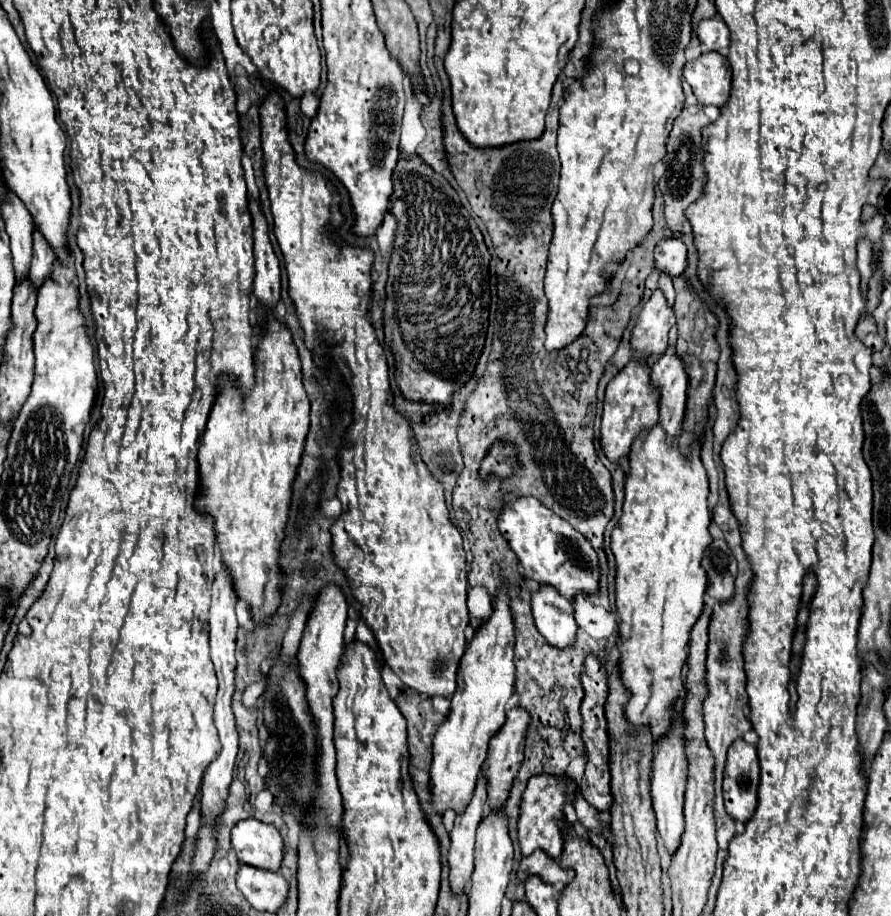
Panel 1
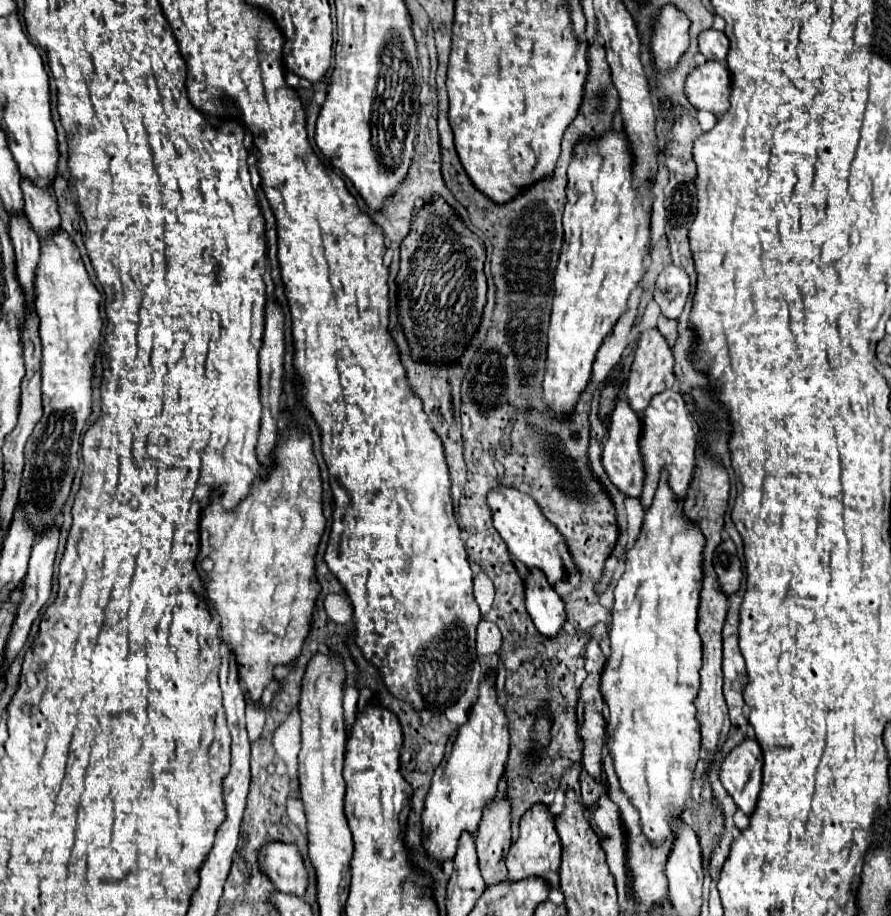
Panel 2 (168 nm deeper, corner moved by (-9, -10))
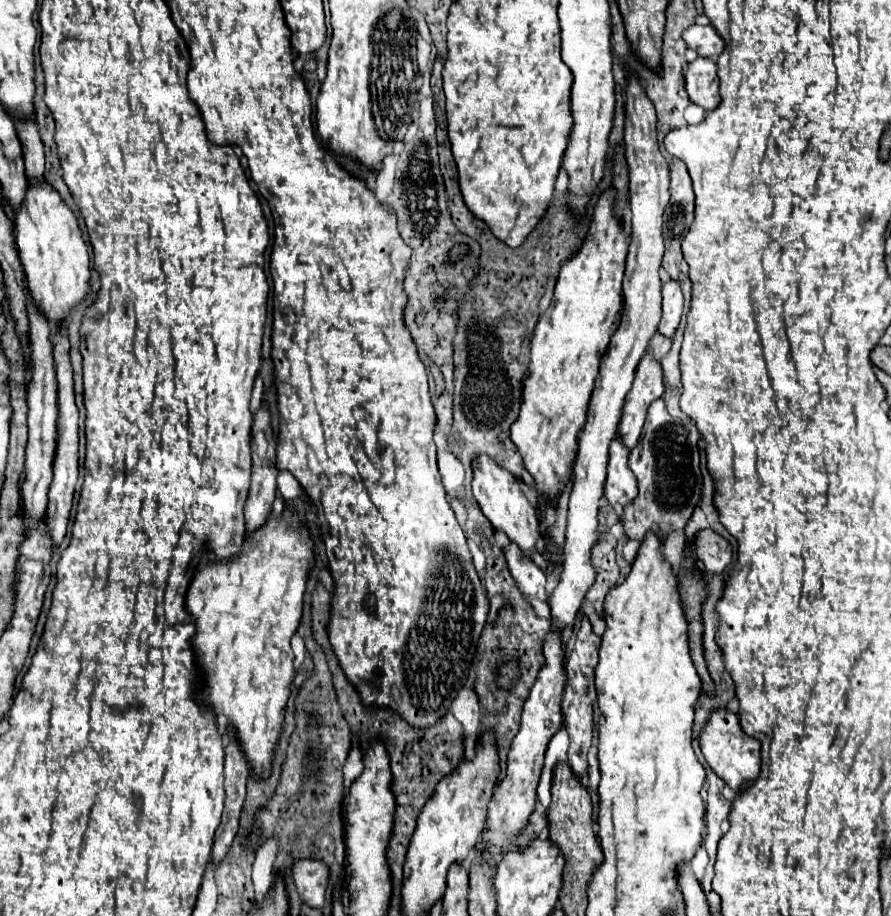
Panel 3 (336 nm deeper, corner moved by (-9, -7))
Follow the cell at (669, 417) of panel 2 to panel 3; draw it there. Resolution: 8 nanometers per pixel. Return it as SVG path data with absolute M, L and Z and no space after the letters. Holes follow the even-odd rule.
M658 398L650 404L648 408L648 416L646 416L646 424L640 436L638 446L630 452L630 470L634 472L636 480L638 480L638 496L636 500L632 500L630 504L624 506L624 514L622 514L622 522L624 522L624 530L628 534L628 538L636 538L642 540L644 534L650 528L656 528L660 534L666 534L668 530L678 530L684 528L686 522L690 520L694 506L700 498L702 492L702 474L700 474L700 452L698 452L698 430L694 424L670 424L674 422L672 416L666 412L666 402L664 398Z

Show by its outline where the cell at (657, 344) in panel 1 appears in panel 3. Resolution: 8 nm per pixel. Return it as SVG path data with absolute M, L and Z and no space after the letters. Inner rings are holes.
M648 350L636 368L636 378L632 382L630 394L626 396L622 420L618 426L618 434L622 436L628 448L636 446L650 402L664 394L664 370L654 354Z

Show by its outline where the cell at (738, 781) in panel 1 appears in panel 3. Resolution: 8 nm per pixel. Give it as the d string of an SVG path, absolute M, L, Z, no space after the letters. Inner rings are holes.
M716 710L702 730L702 752L708 766L718 778L724 780L734 792L740 792L746 784L756 782L760 774L760 742L744 734L738 716L728 710Z

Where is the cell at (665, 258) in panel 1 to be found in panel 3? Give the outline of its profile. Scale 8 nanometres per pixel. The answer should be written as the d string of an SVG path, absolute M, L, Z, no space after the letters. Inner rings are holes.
M672 278L664 280L664 284L662 284L662 318L658 324L658 332L672 338L680 324L682 308L684 308L684 296L682 296L680 284Z

